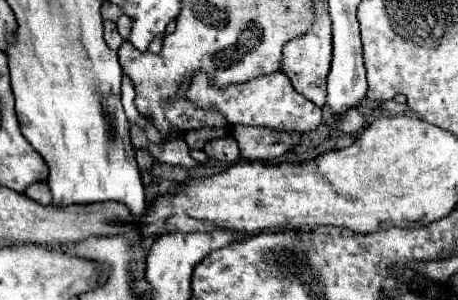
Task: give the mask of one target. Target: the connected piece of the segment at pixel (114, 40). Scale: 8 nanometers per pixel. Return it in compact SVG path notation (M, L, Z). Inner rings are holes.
M105 20L105 22L103 22L103 28L105 28L105 42L107 42L107 46L109 46L109 48L113 48L113 50L117 50L117 48L121 46L123 38L119 36L119 32L117 32L115 24L113 24L113 22L109 22L109 20Z

